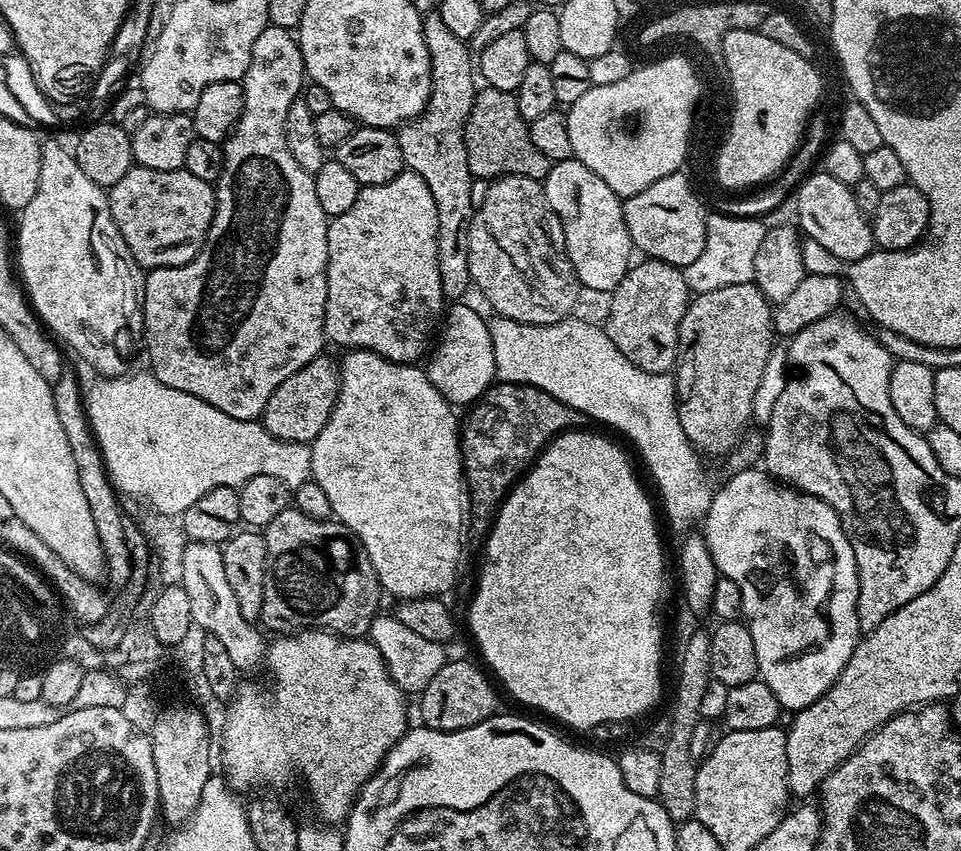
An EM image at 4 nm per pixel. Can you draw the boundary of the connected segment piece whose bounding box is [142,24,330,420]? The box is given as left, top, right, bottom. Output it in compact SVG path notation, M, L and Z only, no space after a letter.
M269 24L262 30L262 34L258 34L258 39L254 42L254 50L250 54L250 66L246 70L242 83L244 85L242 114L235 130L222 145L224 169L214 185L216 209L208 236L204 239L202 250L190 262L173 268L153 268L145 275L142 325L144 324L144 336L148 339L148 360L152 363L150 371L153 376L158 378L158 382L162 382L174 390L194 394L194 398L202 398L202 402L210 402L210 406L222 410L222 414L230 414L230 418L256 420L263 417L264 407L270 394L274 394L274 390L278 390L278 386L282 386L282 382L286 382L286 378L290 378L290 374L302 370L302 366L306 366L315 356L321 355L325 351L324 311L326 310L326 266L328 265L328 221L330 217L324 213L322 205L318 203L318 194L314 194L313 173L302 170L302 166L298 166L298 162L294 162L294 154L290 154L290 150L286 146L286 134L284 133L286 114L292 103L301 95L306 83L304 59L299 39L289 29Z

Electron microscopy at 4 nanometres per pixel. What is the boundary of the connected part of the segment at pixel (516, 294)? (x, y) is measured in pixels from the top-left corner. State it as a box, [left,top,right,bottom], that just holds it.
[470,176,582,324]

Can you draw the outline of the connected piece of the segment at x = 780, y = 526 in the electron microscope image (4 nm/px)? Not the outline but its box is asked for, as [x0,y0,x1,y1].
[702,467,862,710]

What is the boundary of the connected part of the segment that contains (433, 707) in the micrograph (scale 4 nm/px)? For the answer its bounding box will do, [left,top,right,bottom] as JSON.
[419,659,497,732]

